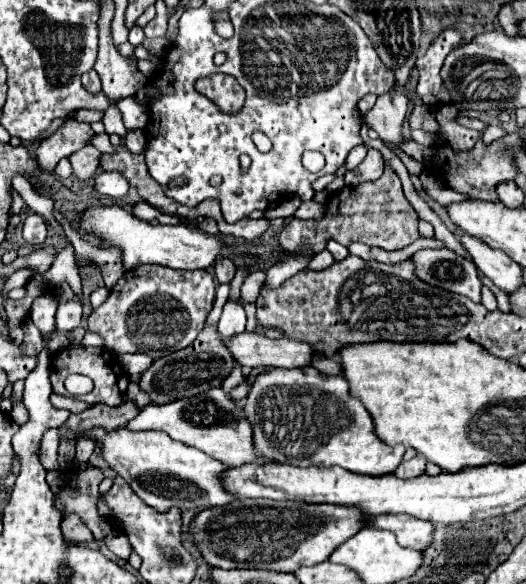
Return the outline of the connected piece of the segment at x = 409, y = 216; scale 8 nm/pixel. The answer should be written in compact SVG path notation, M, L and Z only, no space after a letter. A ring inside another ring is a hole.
M385 163L383 175L372 184L360 184L360 186L344 186L340 192L328 198L328 212L326 218L310 224L300 222L300 218L292 218L286 222L284 230L280 232L280 246L284 250L298 250L298 248L314 248L318 252L318 238L332 236L342 246L348 246L350 242L362 242L368 246L378 246L384 250L398 250L414 240L420 238L418 232L418 214L410 206L410 202L404 198L402 184L398 174Z

